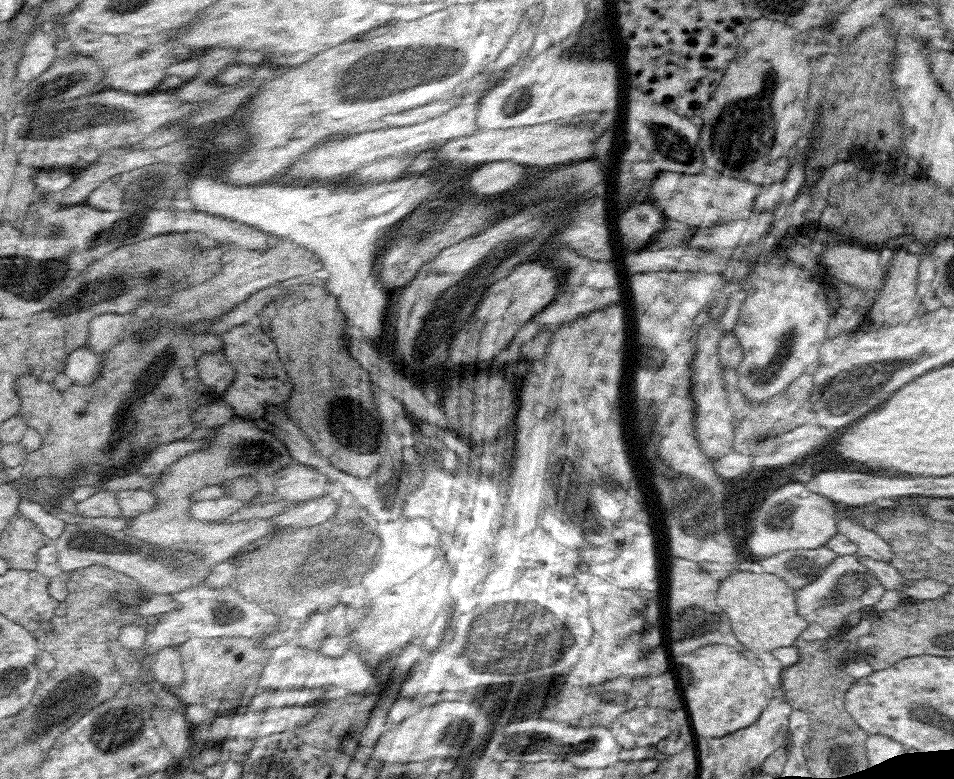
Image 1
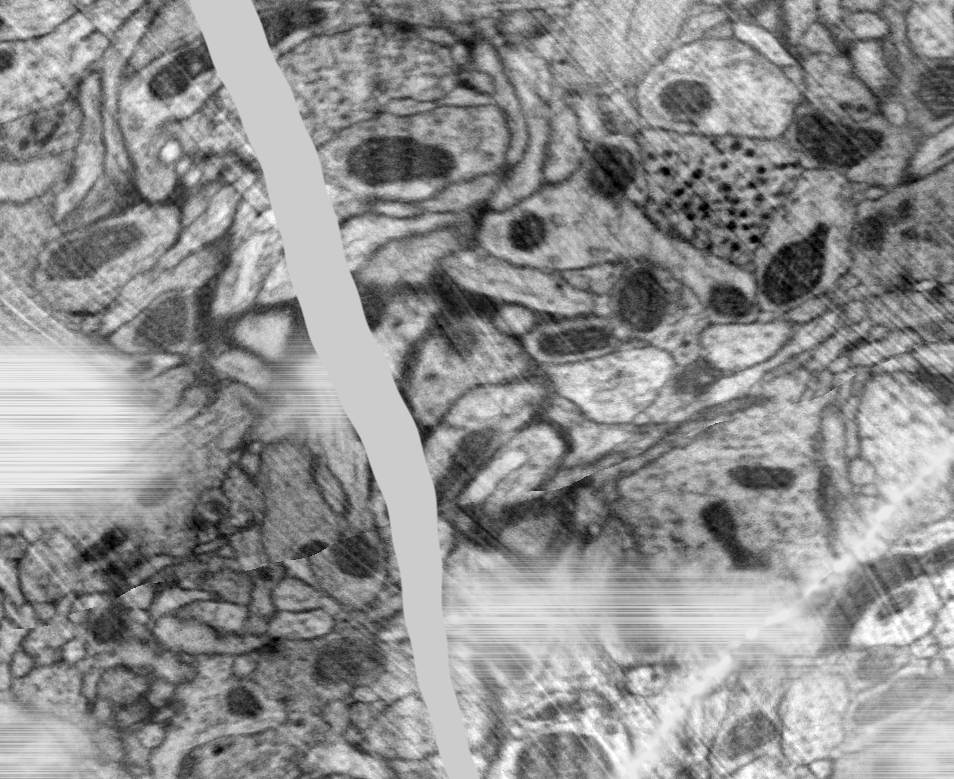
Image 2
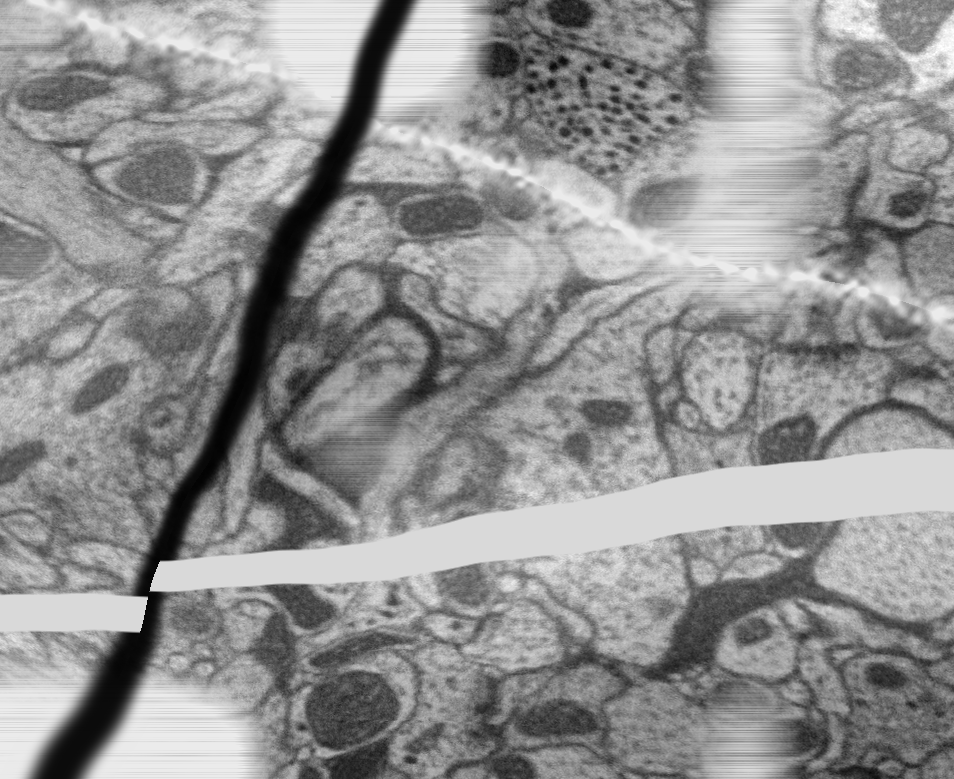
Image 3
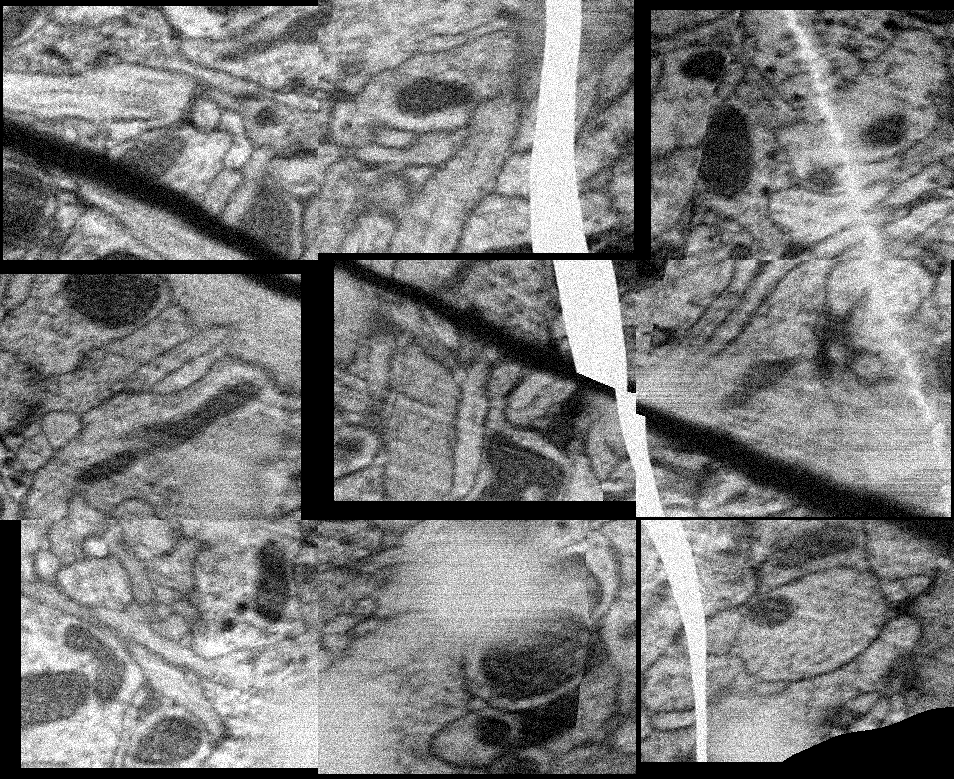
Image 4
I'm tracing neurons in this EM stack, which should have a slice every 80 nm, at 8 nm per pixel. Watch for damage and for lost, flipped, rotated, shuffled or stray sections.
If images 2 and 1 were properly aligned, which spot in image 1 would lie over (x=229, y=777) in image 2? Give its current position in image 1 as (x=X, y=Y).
(x=200, y=679)

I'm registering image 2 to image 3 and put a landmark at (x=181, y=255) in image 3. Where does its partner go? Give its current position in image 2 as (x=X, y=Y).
(x=189, y=395)

